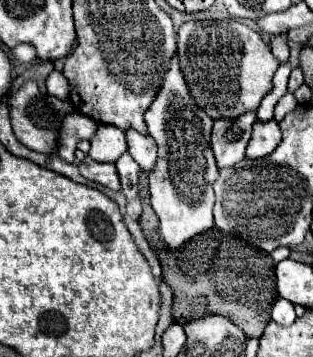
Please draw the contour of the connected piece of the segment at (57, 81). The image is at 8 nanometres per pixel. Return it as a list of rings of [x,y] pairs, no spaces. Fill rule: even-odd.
[[[53,70],[47,78],[47,92],[55,98],[67,98],[69,96],[69,80],[57,70]]]

